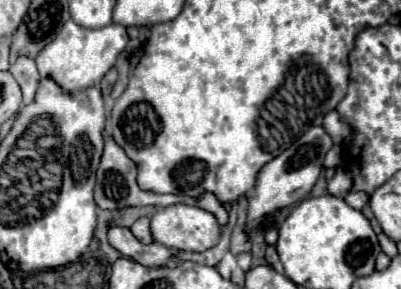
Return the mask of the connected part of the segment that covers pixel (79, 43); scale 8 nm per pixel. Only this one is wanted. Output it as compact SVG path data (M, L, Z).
M68 21L66 27L62 27L60 35L54 39L54 43L46 45L38 57L38 73L44 79L52 79L58 83L58 87L64 93L78 93L88 87L96 87L100 79L108 73L108 69L114 67L116 57L124 51L128 43L126 29L122 25L106 25L102 29L86 29L76 25L74 21Z

